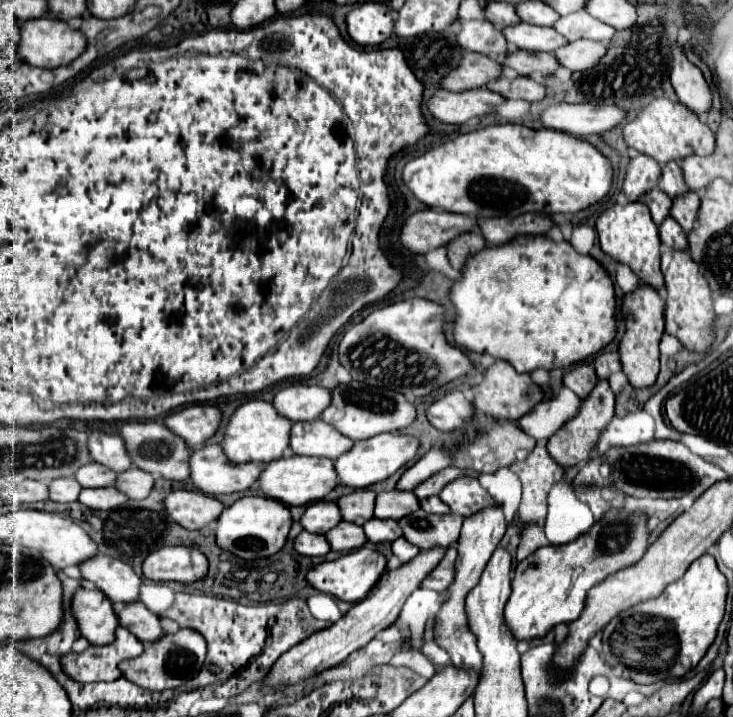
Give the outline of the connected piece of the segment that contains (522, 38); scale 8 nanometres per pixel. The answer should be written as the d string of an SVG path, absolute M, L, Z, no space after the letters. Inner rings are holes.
M524 22L508 26L502 32L512 46L524 48L524 52L556 52L556 48L568 44L568 40L564 40L564 36L554 32L554 28L542 28Z

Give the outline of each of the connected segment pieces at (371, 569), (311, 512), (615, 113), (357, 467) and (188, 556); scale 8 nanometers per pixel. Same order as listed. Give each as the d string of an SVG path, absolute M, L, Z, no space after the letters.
M362 546L338 560L332 562L322 562L314 568L310 568L310 572L306 574L306 580L312 588L316 588L318 592L330 594L342 602L350 602L356 604L360 600L366 598L366 594L374 588L374 584L378 582L378 578L386 572L386 558L382 554L378 554L374 548L370 546Z
M320 500L320 502L314 502L312 506L308 506L300 520L304 530L314 532L314 534L324 534L324 532L328 532L328 528L336 526L338 522L342 522L338 504L326 502L326 500Z
M552 104L544 114L544 126L572 136L604 134L626 120L622 108L606 104Z
M378 434L368 440L360 440L354 444L354 448L346 454L342 454L336 462L334 468L338 472L340 484L350 486L350 488L368 488L376 482L382 482L390 478L396 470L400 470L404 464L408 464L420 448L420 440L414 436L406 434Z
M168 546L148 556L142 572L154 582L196 582L206 576L208 560L196 548Z

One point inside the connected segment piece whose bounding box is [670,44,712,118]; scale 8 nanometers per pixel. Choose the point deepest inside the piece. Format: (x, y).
(691, 88)

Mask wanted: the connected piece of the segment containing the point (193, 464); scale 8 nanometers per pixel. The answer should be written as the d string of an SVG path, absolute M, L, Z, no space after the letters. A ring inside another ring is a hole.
M218 444L206 446L204 450L192 452L190 458L190 480L204 494L232 494L244 492L256 484L264 464L246 462L234 464L224 456L224 450Z

